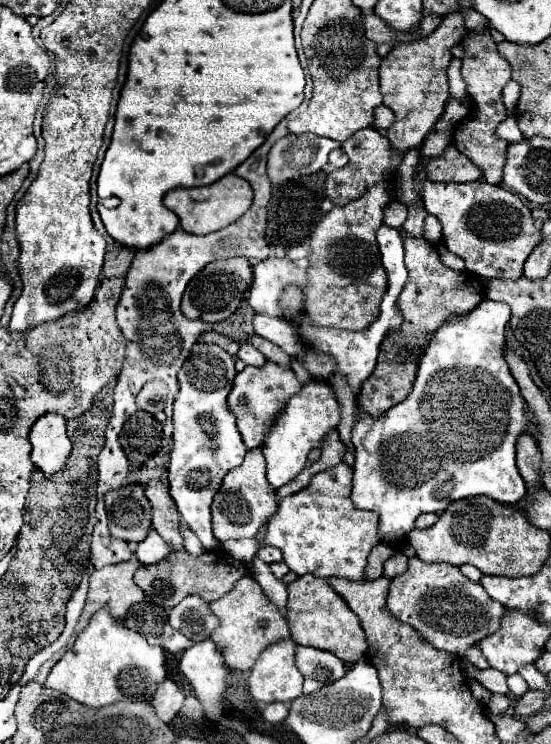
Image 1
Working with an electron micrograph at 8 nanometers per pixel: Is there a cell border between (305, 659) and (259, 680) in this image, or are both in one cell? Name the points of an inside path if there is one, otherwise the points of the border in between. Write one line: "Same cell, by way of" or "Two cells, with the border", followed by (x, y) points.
Two cells, with the border (297, 646), (295, 658), (296, 665), (298, 666), (300, 673), (302, 673), (303, 675), (303, 694)

